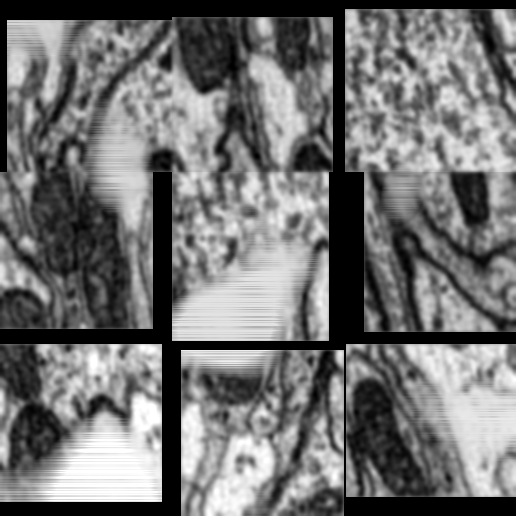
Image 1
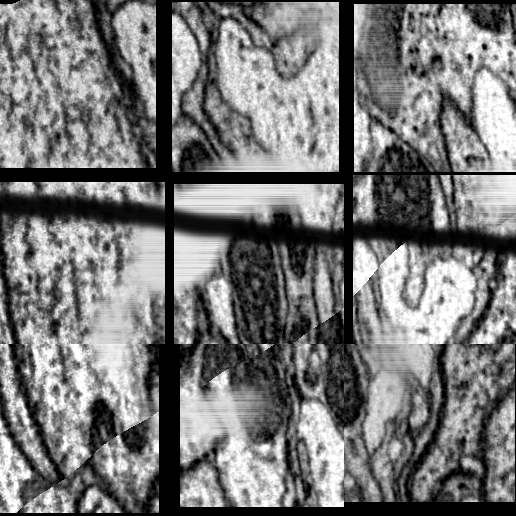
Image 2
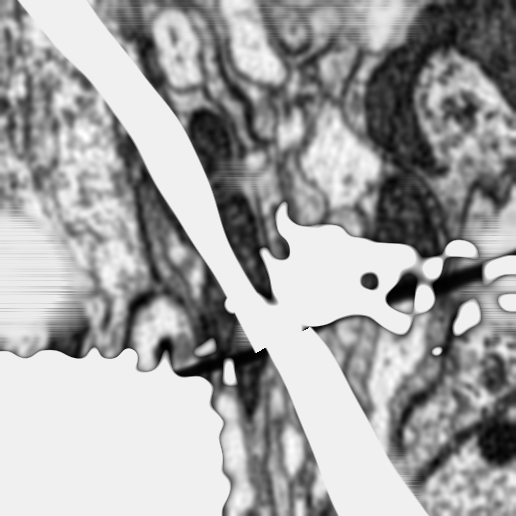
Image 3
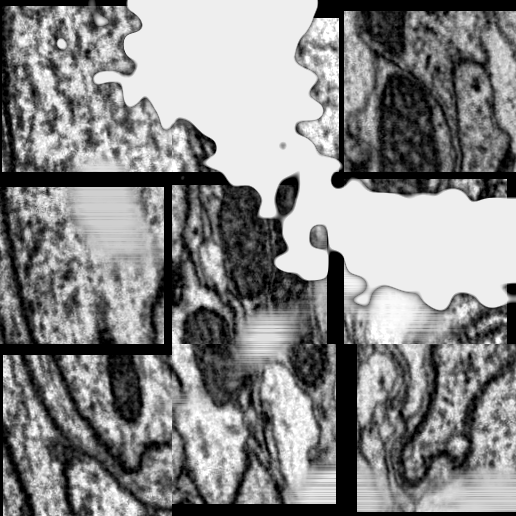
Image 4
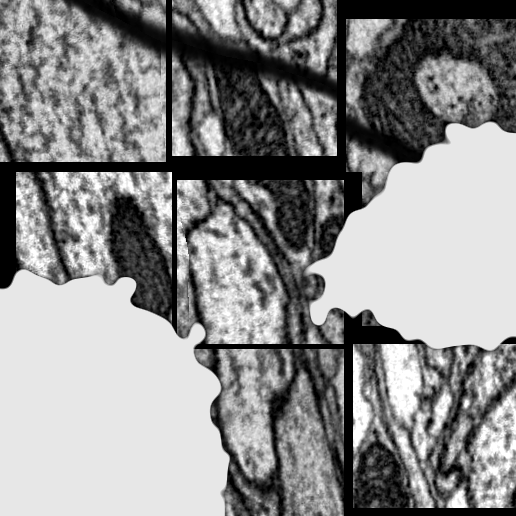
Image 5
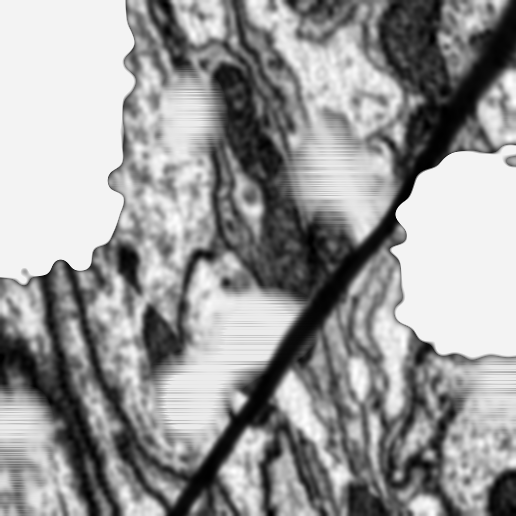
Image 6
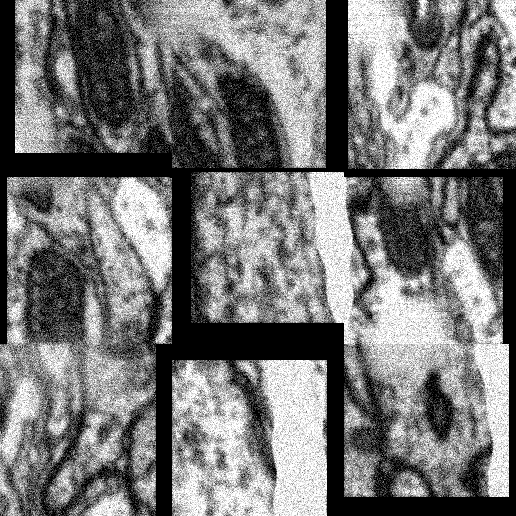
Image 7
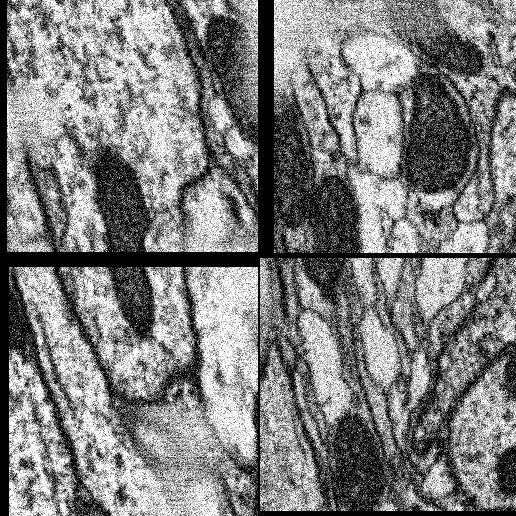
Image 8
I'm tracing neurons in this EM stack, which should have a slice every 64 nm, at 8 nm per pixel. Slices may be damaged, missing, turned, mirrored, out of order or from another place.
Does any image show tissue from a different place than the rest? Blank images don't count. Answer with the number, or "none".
none

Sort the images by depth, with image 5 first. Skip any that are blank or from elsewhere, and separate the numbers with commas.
5, 8, 3, 6, 1, 4, 2, 7

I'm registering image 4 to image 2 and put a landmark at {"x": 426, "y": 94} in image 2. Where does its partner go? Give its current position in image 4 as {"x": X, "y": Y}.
{"x": 428, "y": 23}

